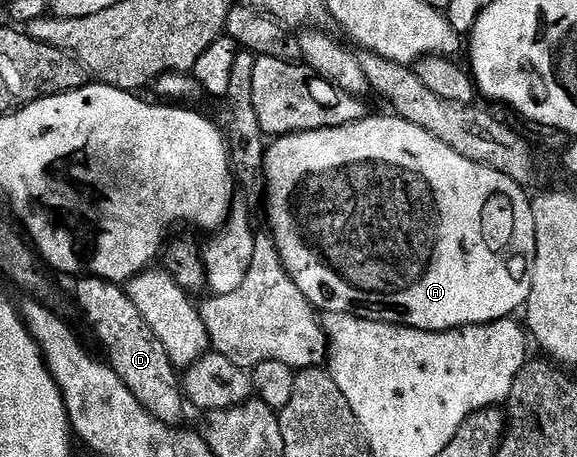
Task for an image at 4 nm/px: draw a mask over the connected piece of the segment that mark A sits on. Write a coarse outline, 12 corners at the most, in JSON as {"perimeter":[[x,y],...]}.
{"perimeter":[[400,117],[268,144],[321,313],[420,331],[529,299],[526,188]]}

